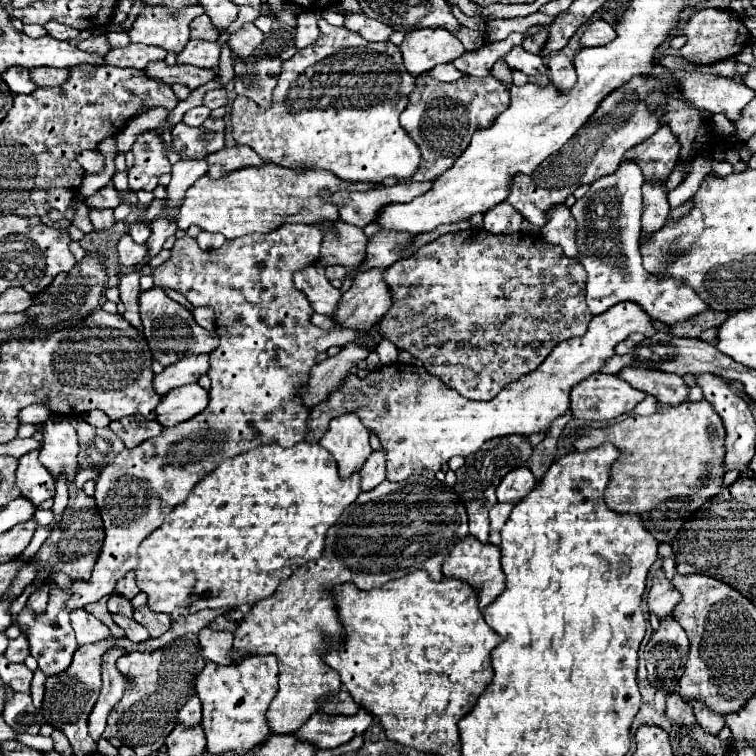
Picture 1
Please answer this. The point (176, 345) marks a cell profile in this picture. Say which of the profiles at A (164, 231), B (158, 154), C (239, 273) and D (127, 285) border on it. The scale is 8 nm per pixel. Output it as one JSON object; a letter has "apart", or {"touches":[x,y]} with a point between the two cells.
{"A":"apart","B":"apart","C":{"touches":[218,341]},"D":{"touches":[139,311]}}

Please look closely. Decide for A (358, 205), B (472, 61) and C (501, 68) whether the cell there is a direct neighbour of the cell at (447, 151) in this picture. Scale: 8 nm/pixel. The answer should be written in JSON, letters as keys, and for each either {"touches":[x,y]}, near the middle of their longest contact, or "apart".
{"A":{"touches":[421,181]},"B":{"touches":[476,76]},"C":{"touches":[500,81]}}

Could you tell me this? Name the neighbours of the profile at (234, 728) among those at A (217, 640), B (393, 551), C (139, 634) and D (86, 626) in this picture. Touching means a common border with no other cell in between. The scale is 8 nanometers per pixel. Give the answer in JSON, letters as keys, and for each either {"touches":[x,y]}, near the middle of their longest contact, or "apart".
{"A":{"touches":[219,663]},"B":{"touches":[278,682]},"C":"apart","D":"apart"}

